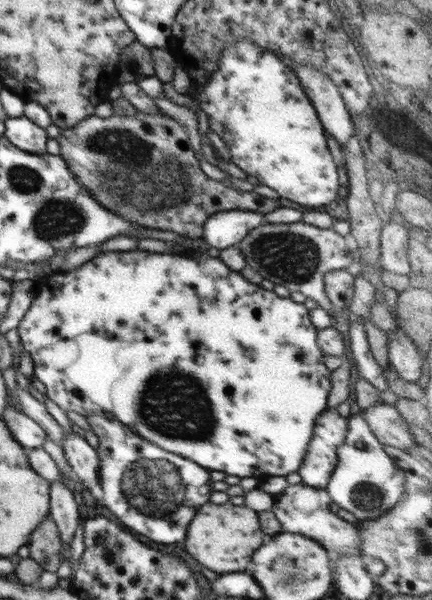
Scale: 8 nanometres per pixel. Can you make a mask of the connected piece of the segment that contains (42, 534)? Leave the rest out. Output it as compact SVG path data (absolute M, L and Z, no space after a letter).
M50 518L41 522L41 525L30 535L27 543L30 549L30 558L34 559L44 569L56 573L62 557L62 539L56 523Z

